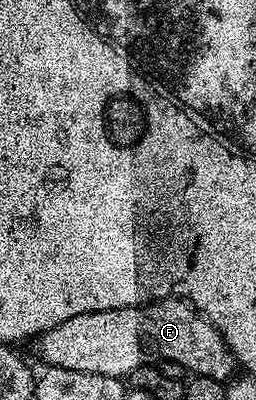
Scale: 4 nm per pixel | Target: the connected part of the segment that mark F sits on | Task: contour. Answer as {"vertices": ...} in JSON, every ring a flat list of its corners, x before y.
{"vertices":[[179,297,152,301,141,307,105,309,104,311,81,313,77,317,69,317,69,321,61,321,61,325,53,325,53,329,44,331,34,340,33,346,39,350,39,355,44,359,44,364,47,367,60,367,61,369,104,375,114,379,129,377,133,373,133,369,138,367,158,365,162,359,181,361,181,365,185,365,188,373,224,381,230,380,237,371,235,357,227,347,223,334,208,319,203,318,190,302]]}

